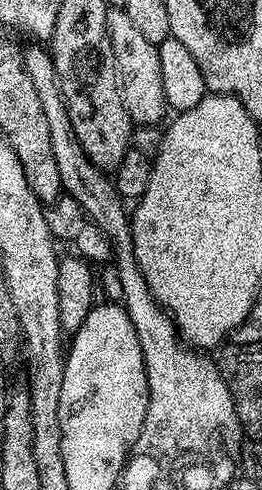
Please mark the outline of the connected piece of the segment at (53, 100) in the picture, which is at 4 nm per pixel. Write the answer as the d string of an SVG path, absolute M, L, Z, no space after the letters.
M30 44L22 51L24 68L36 87L36 96L44 107L48 119L48 136L52 144L52 156L56 156L56 168L60 172L62 189L80 204L83 214L104 232L110 241L113 266L120 272L124 287L121 305L126 307L128 320L140 336L140 352L144 352L144 368L148 376L148 412L136 441L140 446L186 446L186 452L196 456L217 456L234 450L234 442L243 442L242 425L236 416L234 397L224 384L218 363L213 357L186 345L174 327L166 309L158 303L156 296L140 272L140 264L134 259L134 245L130 231L131 215L127 203L118 194L113 181L92 164L92 160L80 148L76 132L72 132L72 120L68 120L68 108L64 108L64 96L56 80L56 68L52 56L41 45Z

